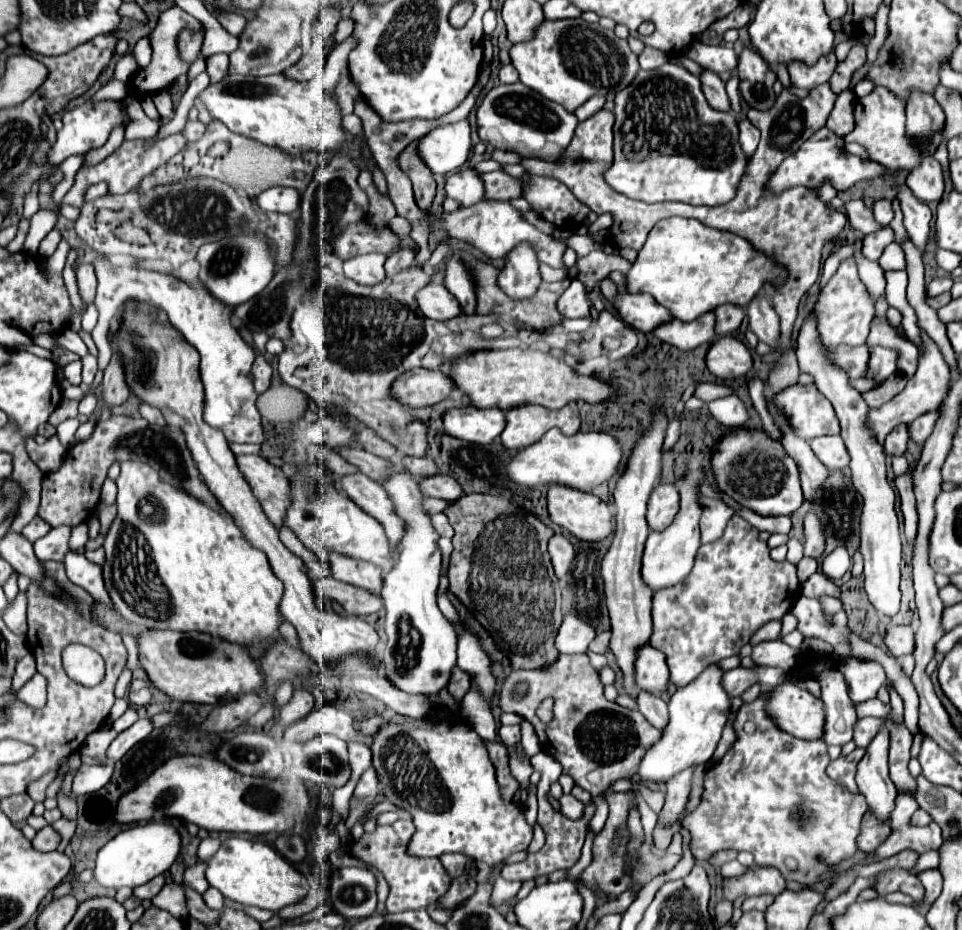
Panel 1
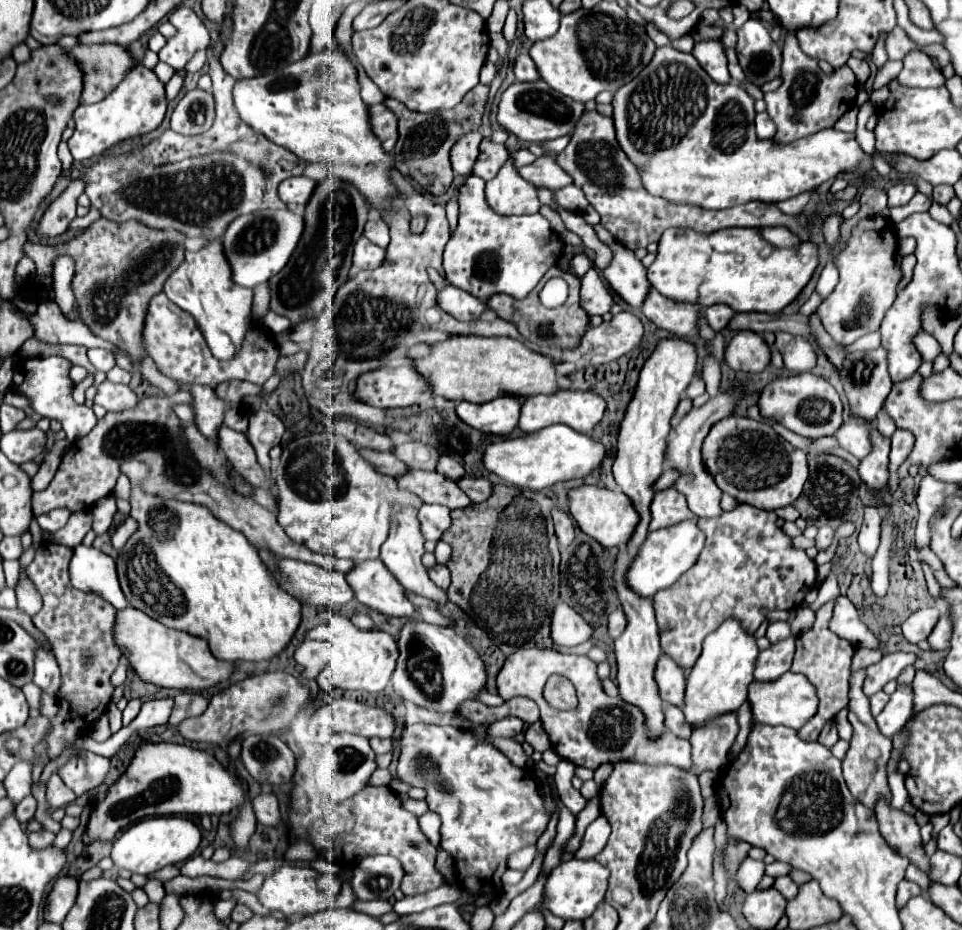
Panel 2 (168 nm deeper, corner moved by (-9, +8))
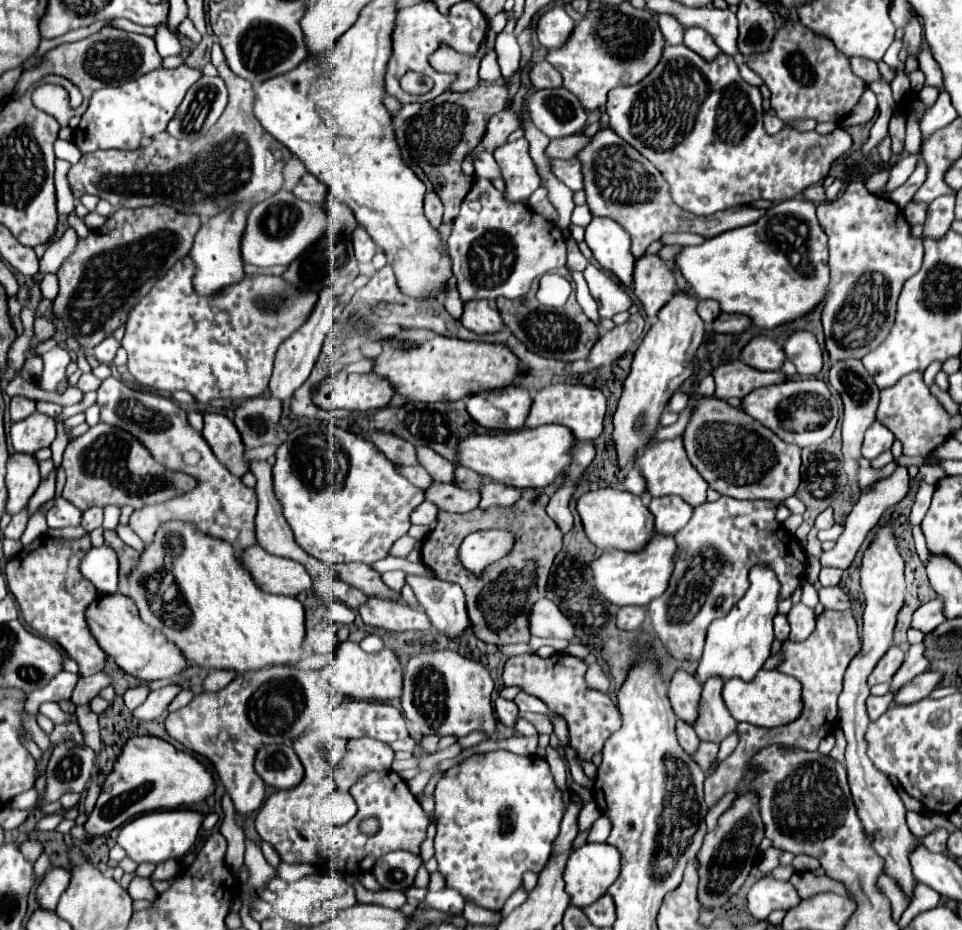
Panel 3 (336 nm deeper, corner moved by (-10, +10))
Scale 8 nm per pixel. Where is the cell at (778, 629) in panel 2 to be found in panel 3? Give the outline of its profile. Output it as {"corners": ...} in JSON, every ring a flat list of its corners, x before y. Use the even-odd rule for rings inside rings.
{"corners":[[776,615,774,617,774,635,778,641,786,641,788,639,788,633,790,633,790,625,788,625,788,619,786,615]]}

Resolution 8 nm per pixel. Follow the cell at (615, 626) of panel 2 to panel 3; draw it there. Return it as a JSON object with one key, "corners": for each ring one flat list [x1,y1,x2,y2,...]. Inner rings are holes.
{"corners":[[624,607,618,611,618,629,624,629,624,631,634,631,634,629,640,629,642,623,646,619,646,609,636,609,636,607]]}

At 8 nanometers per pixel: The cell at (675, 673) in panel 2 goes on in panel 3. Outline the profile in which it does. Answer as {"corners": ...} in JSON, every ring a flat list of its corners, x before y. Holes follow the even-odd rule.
{"corners":[[676,671,668,689,668,697,672,703,672,709,678,719,686,723,694,723,698,717,698,703,700,703,702,685,694,675,688,675,684,671]]}

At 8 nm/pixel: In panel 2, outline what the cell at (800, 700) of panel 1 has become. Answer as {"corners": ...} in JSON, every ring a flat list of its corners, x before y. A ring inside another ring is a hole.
{"corners":[[787,671,773,683,753,681,749,687,749,701,753,709,753,721,761,721,765,725,785,725,791,729,803,727,811,717,815,717,819,709,817,689,799,673]]}

